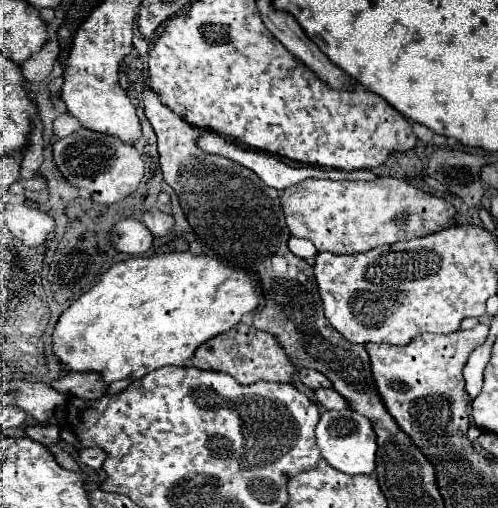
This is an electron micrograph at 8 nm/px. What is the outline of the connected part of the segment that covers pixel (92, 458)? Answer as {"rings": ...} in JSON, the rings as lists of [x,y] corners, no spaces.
{"rings":[[[84,448],[84,450],[80,452],[80,464],[98,470],[98,468],[102,468],[106,456],[108,456],[108,454],[106,454],[106,450],[102,450],[102,448]]]}

